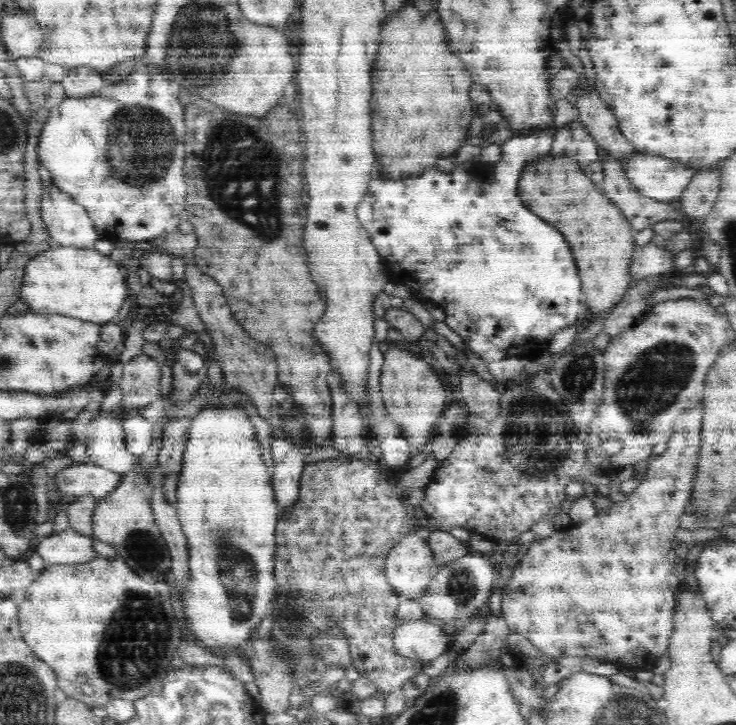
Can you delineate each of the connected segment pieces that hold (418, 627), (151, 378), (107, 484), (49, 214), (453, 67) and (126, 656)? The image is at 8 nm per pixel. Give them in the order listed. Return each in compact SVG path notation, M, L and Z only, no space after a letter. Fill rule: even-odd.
M426 618L406 622L394 629L394 654L400 658L425 664L445 651L451 651L451 646L451 636Z
M138 354L124 365L120 386L123 400L114 409L124 414L132 413L128 408L148 405L161 397L160 380L162 366L160 362L148 356Z
M91 462L70 464L61 468L56 472L53 481L57 490L60 490L68 501L88 492L104 498L115 490L120 478L117 474Z
M52 180L42 190L41 217L52 243L92 249L99 236L88 211Z
M414 8L402 10L398 16L384 24L382 44L392 48L380 50L374 74L374 150L378 158L380 178L402 180L422 174L424 170L436 168L438 161L454 158L458 150L466 145L466 136L473 117L470 104L472 101L468 96L470 76L464 70L462 62L452 52L448 52L446 36L436 16L422 18Z
M94 552L93 557L86 562L46 564L43 570L25 588L25 598L17 605L19 631L22 638L24 638L24 642L26 642L26 646L32 650L32 654L56 672L58 686L64 690L67 696L81 700L91 708L104 706L115 698L138 700L138 698L144 698L146 694L150 694L154 690L156 682L162 678L162 674L170 670L172 658L174 658L176 650L180 648L180 642L184 642L180 637L177 618L172 612L172 606L170 606L170 587L165 578L159 580L144 578L118 554L114 558L108 558L100 552Z

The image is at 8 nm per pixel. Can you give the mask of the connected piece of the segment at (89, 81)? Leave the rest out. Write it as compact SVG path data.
M78 65L67 69L67 75L61 81L66 96L79 97L96 94L106 78L96 67Z

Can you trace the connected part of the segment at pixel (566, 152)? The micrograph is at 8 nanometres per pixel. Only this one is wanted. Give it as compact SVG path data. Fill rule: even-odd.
M578 120L553 133L549 156L556 160L564 158L583 170L599 157L598 149L598 144Z

